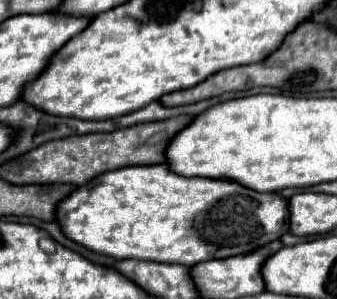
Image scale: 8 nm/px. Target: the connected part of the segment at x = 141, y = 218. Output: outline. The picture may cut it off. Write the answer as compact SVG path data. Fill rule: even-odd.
M167 164L159 166L127 166L123 170L111 170L87 186L77 188L59 206L59 222L67 238L85 248L113 256L117 260L139 258L157 260L165 264L195 266L205 260L229 258L237 254L249 254L287 232L289 210L279 200L279 194L261 194L249 190L231 180L215 178L187 178L173 172Z

